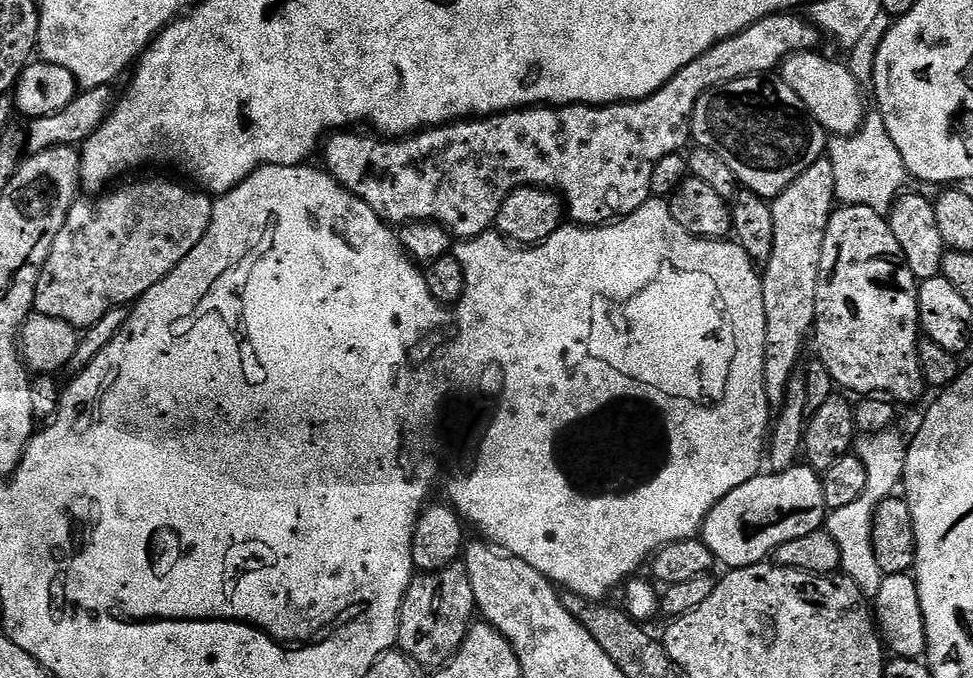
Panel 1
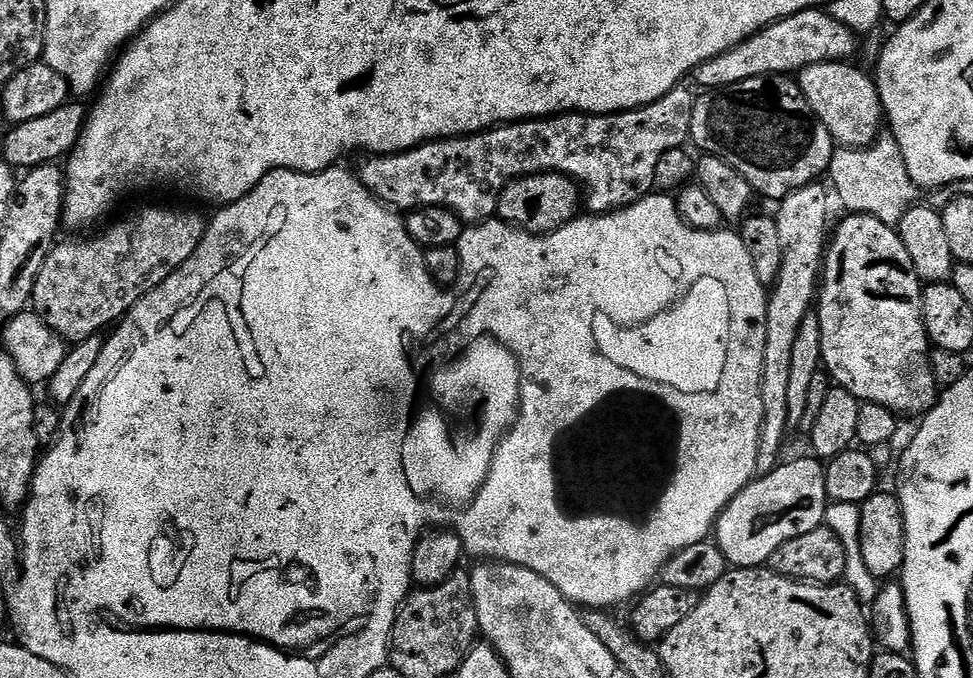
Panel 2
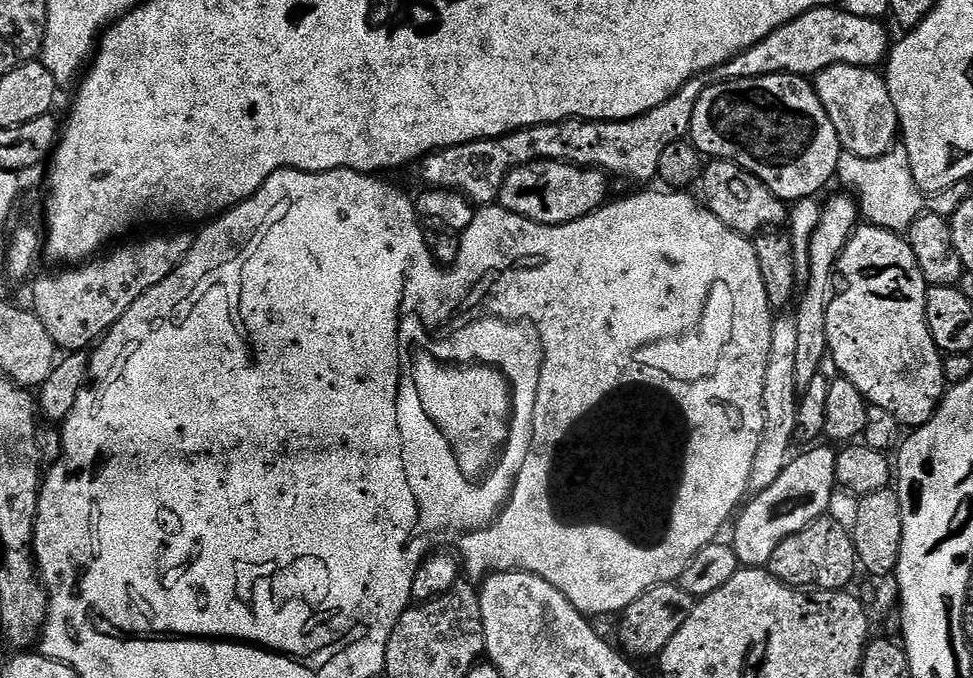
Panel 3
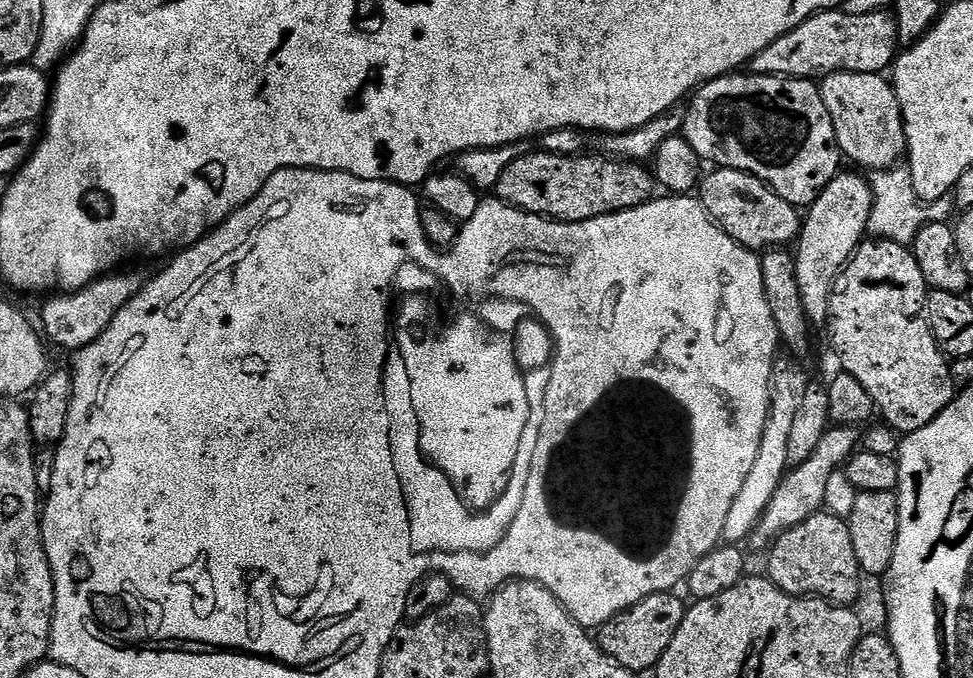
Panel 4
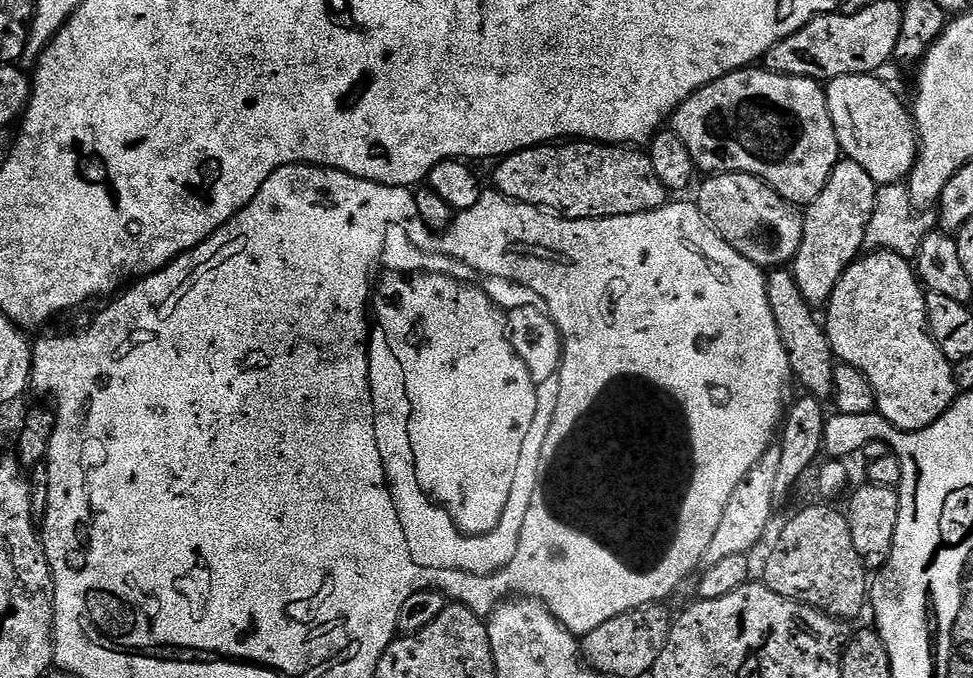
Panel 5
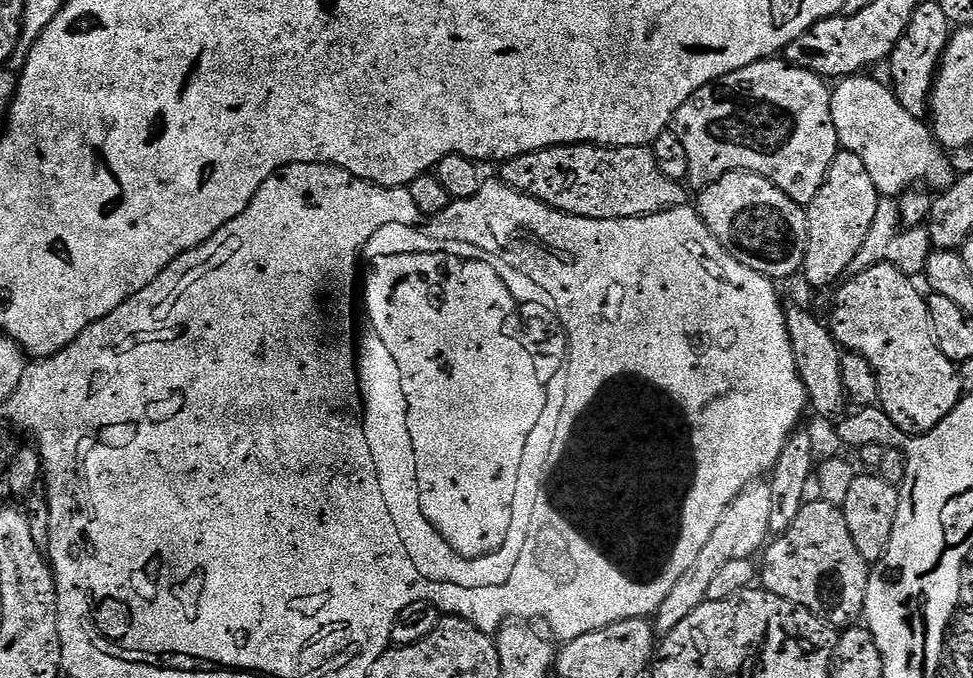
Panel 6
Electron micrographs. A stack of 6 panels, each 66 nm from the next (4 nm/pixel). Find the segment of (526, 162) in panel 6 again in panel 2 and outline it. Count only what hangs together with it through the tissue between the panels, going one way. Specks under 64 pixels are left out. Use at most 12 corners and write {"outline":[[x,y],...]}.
{"outline":[[560,172],[511,180],[499,219],[546,236],[577,219],[580,185]]}

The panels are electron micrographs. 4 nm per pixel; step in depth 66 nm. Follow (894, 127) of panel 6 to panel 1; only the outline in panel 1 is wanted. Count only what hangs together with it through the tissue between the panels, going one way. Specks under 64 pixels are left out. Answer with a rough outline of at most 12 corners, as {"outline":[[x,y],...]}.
{"outline":[[795,52],[782,78],[832,136],[866,119],[847,63]]}

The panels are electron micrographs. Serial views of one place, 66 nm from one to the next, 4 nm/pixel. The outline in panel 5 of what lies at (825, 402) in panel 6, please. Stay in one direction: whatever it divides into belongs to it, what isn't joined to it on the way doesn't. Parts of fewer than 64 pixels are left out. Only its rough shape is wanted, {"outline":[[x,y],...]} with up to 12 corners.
{"outline":[[787,267],[766,276],[795,383],[827,401],[834,357]]}

